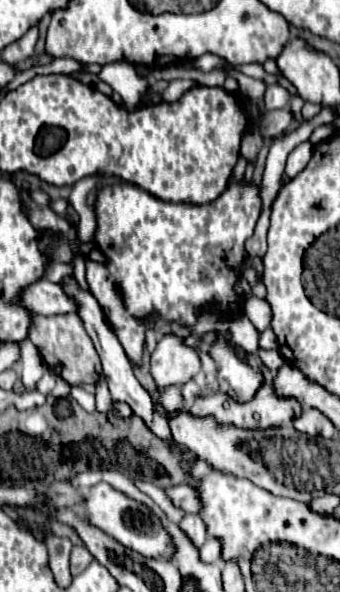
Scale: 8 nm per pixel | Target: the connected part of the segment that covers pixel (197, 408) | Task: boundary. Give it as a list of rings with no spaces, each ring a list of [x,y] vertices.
[[[266,383],[266,387],[262,387],[262,391],[258,391],[258,395],[254,395],[250,403],[234,403],[228,395],[216,391],[212,395],[206,393],[204,397],[196,399],[188,407],[188,413],[194,417],[212,417],[220,427],[234,425],[240,429],[272,429],[272,427],[282,427],[292,419],[300,417],[302,407],[300,403],[294,403],[294,399],[274,399],[274,393],[270,391],[270,383]]]

